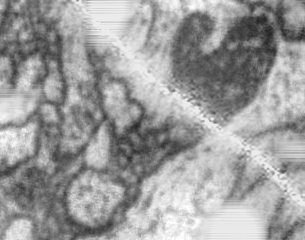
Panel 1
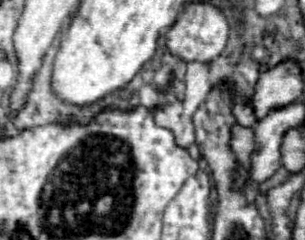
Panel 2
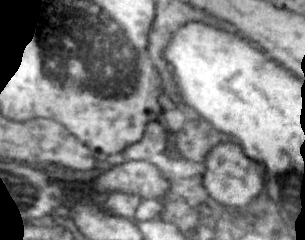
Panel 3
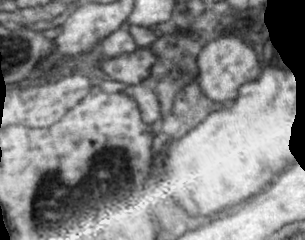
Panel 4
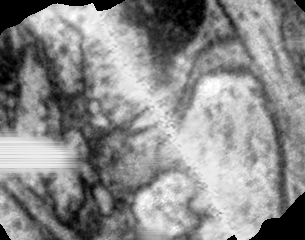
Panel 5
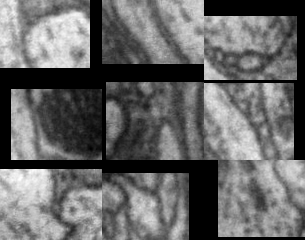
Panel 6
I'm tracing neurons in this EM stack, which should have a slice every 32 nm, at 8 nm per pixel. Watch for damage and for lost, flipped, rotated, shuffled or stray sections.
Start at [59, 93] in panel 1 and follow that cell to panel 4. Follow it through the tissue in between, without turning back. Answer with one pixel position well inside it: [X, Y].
[118, 42]

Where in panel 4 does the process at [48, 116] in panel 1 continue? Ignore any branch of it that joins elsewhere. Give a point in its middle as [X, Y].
[144, 36]

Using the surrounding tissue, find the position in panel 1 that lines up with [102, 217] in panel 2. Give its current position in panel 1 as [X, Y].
[212, 33]

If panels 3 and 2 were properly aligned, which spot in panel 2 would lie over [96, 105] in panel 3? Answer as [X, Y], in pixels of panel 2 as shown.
[143, 176]

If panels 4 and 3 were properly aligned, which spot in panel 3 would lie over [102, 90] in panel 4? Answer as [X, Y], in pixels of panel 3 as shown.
[108, 154]

